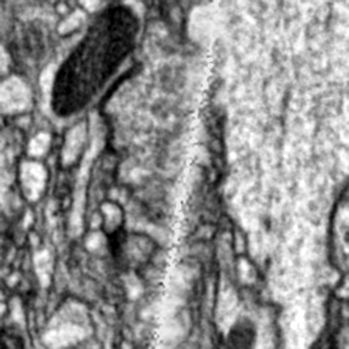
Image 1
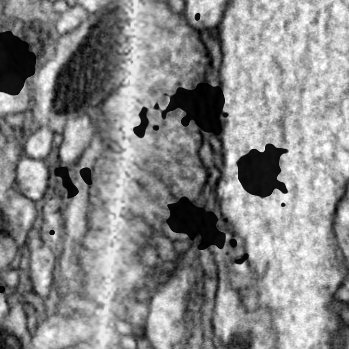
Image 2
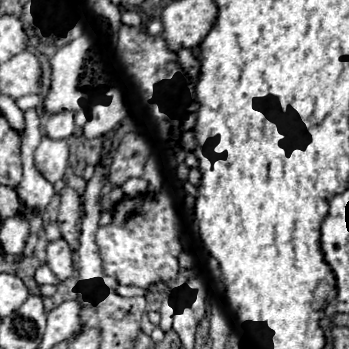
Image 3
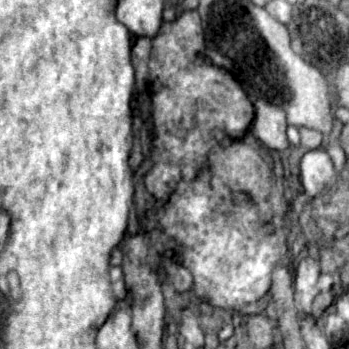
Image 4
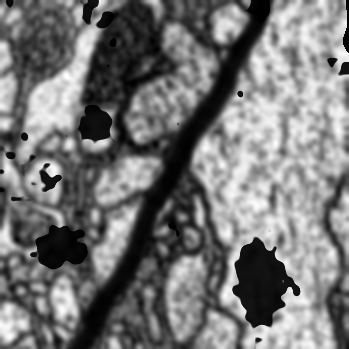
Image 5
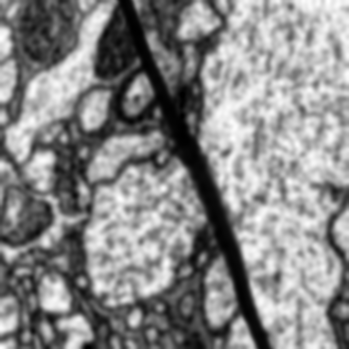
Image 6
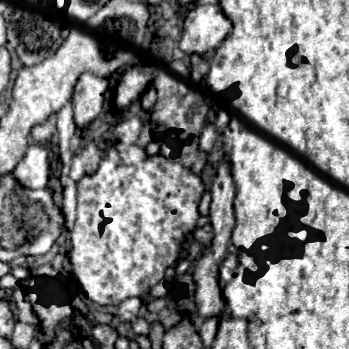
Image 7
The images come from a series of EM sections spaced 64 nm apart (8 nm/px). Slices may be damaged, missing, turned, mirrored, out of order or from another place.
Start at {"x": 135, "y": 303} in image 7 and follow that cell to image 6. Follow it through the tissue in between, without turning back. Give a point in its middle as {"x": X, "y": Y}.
{"x": 135, "y": 319}

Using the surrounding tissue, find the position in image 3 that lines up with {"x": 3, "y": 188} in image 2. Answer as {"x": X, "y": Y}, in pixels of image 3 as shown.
{"x": 21, "y": 170}

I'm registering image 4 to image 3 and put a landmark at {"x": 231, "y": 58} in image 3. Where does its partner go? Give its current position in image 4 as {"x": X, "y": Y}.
{"x": 103, "y": 50}

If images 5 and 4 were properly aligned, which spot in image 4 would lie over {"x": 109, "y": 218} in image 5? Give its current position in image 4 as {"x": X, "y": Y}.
{"x": 261, "y": 207}

